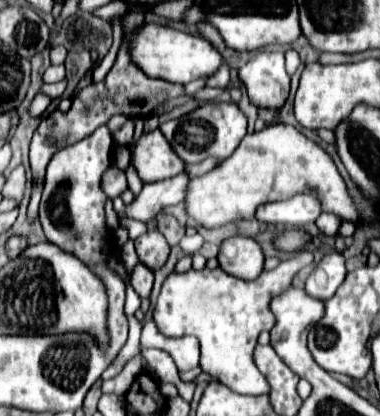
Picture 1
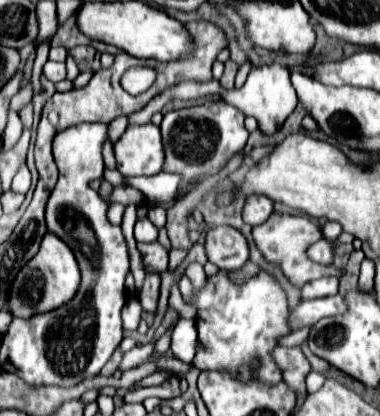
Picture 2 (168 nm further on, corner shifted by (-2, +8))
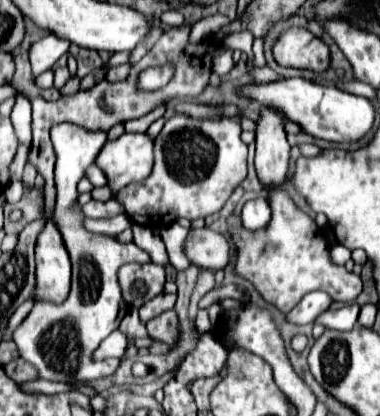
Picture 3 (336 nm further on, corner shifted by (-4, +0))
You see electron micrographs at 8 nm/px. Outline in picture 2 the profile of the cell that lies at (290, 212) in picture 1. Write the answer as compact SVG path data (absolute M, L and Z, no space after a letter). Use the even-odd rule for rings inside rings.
M252 194L248 196L248 200L244 202L244 208L242 208L242 218L246 224L250 226L258 226L258 224L264 224L266 218L274 212L274 204L270 198L266 196L260 196L260 194Z

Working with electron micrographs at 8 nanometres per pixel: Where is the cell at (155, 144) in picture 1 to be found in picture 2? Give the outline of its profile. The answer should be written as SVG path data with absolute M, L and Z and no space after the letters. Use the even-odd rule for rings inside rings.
M132 124L114 142L116 170L122 176L154 176L162 170L164 150L160 128L154 124Z

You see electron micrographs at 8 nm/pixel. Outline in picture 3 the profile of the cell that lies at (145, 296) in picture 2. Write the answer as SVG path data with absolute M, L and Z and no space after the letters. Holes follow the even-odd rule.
M172 310L162 312L160 316L152 318L146 324L146 328L148 328L150 338L162 340L164 344L168 344L172 348L176 338L178 338L178 318L176 318L176 312L172 312Z

